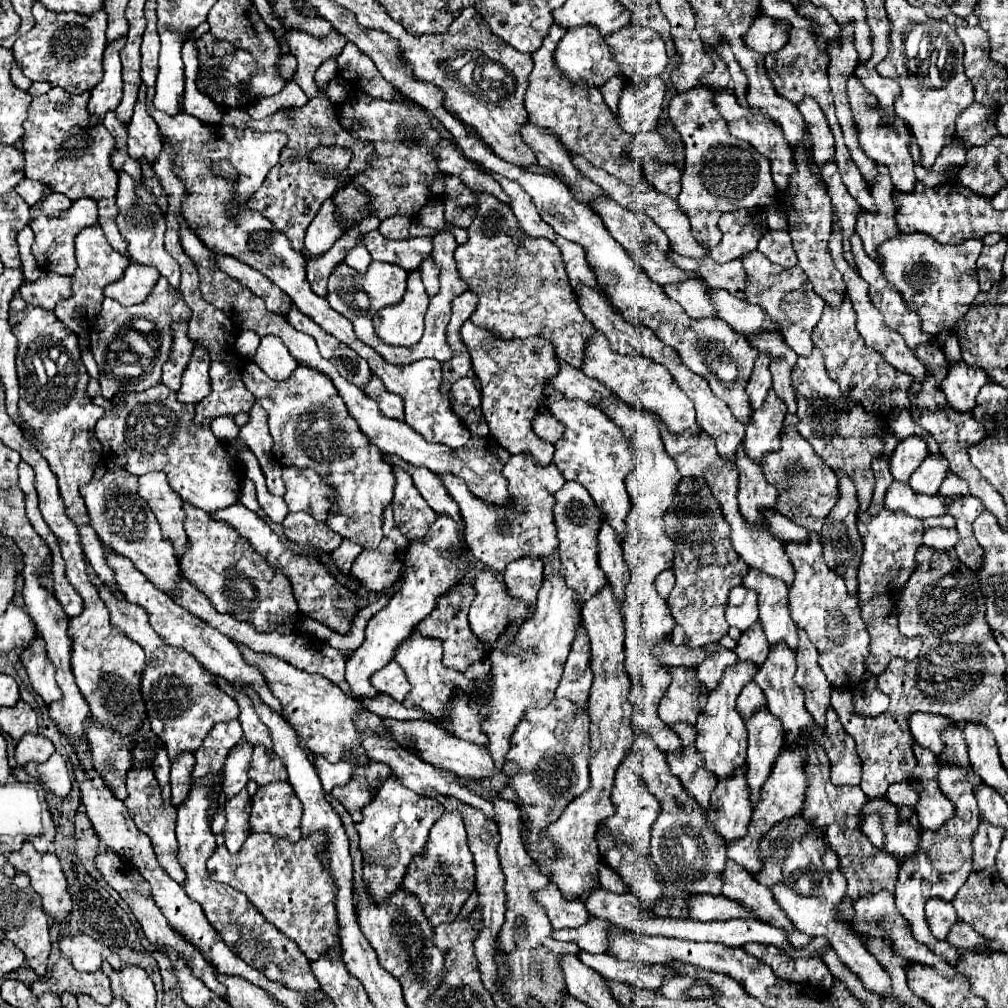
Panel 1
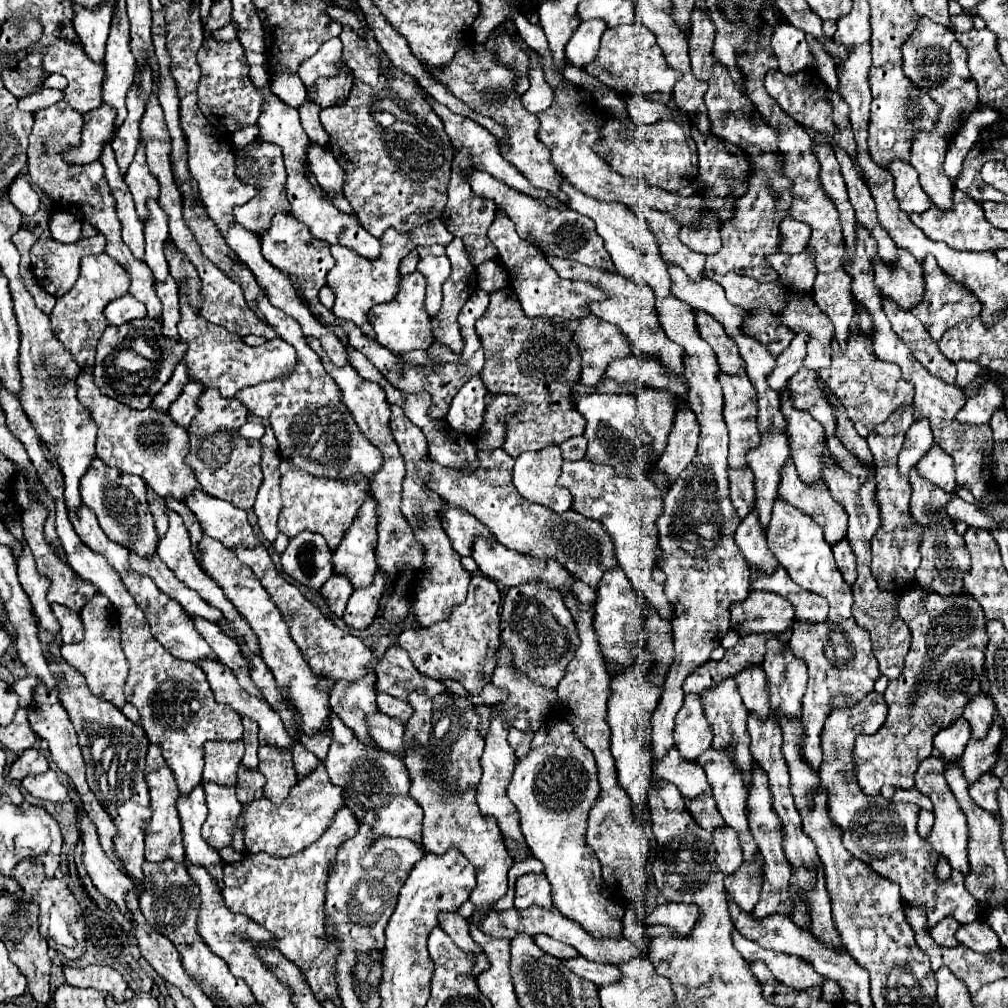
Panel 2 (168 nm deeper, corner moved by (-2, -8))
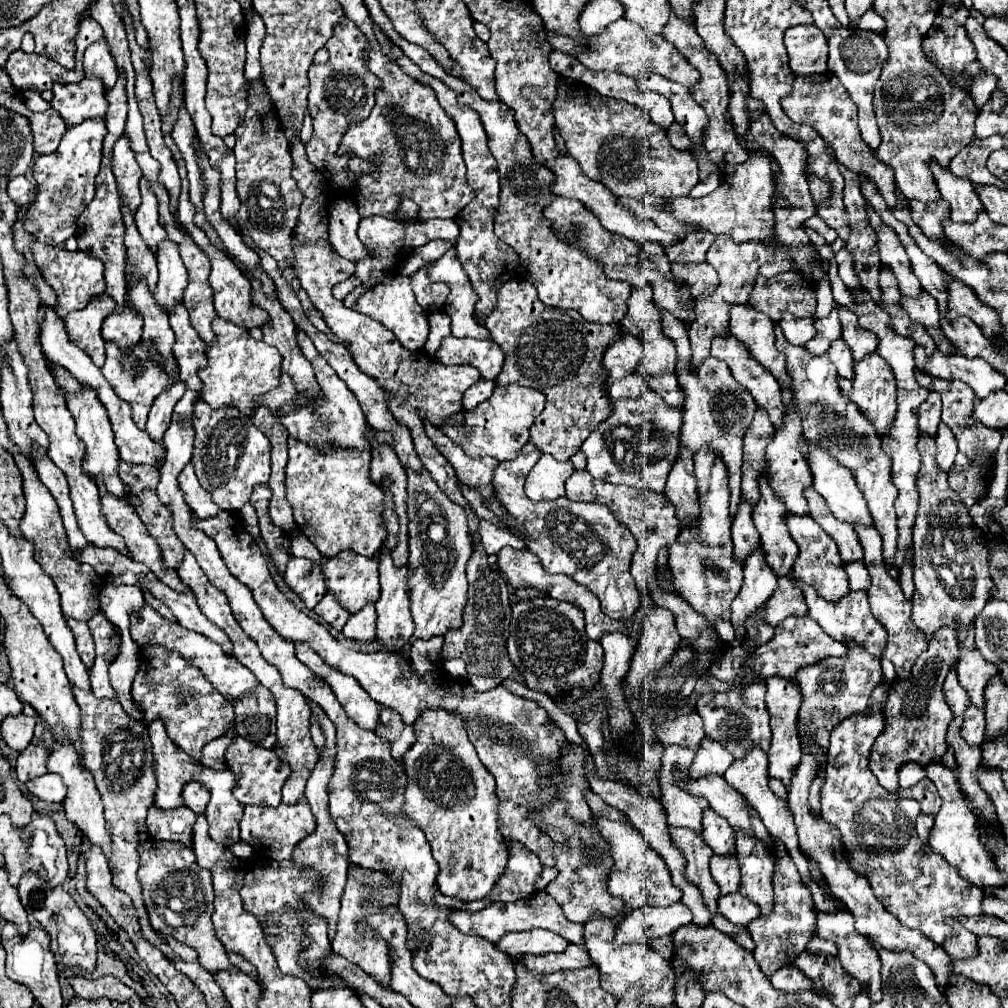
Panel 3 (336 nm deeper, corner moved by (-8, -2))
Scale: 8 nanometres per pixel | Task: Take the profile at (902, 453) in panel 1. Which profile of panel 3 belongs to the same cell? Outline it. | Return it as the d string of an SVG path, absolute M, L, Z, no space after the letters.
M930 391L928 399L918 409L918 427L920 427L920 431L924 431L932 437L936 435L936 429L938 429L938 423L940 423L940 409L942 409L940 395L936 391Z

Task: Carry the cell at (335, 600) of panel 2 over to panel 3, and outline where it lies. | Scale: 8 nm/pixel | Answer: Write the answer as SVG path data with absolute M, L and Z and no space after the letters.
M324 595L324 599L314 607L314 613L318 615L318 617L322 617L332 629L336 629L336 631L340 631L344 625L346 625L346 621L348 621L348 617L350 617L350 613L348 611L344 611L340 605L338 605L338 601L336 601L336 597L334 595Z

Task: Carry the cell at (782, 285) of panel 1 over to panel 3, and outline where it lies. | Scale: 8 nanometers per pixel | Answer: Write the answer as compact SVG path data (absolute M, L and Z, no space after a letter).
M838 339L832 343L830 351L828 351L830 361L836 365L840 377L844 379L854 379L854 359L852 359L852 351L850 347L844 343L844 339Z

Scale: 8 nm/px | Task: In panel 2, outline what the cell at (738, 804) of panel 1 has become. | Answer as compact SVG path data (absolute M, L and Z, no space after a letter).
M722 825L720 829L712 831L714 837L714 849L716 849L716 863L722 873L734 873L742 865L740 857L740 843L736 841L736 833L728 829L728 825Z

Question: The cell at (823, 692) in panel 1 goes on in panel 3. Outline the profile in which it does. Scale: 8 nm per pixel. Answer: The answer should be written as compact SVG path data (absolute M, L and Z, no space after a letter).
M876 705L872 707L868 715L850 715L850 719L844 719L834 727L830 735L830 747L828 747L828 767L826 767L826 783L822 787L822 819L836 827L840 831L842 839L842 853L846 859L850 859L850 869L860 871L870 881L874 895L880 899L886 911L890 911L900 923L904 923L910 929L922 931L928 939L942 945L946 937L954 935L954 929L944 925L946 917L968 917L968 915L980 915L980 903L984 897L984 891L974 887L972 883L964 881L958 875L958 869L952 867L942 855L936 855L930 851L930 847L918 839L916 835L916 817L920 815L920 803L914 799L902 799L890 791L886 791L878 779L868 769L868 757L870 747L876 741L876 737L884 729L884 715L882 709Z

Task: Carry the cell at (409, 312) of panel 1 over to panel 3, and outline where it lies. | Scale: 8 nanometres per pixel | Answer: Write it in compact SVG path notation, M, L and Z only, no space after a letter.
M388 275L386 279L382 279L382 283L372 287L370 291L366 291L366 295L360 295L358 303L354 303L352 309L380 321L386 329L390 329L398 337L400 345L410 351L420 351L428 339L428 331L430 331L428 311L416 303L416 297L412 293L412 285L410 285L410 277Z

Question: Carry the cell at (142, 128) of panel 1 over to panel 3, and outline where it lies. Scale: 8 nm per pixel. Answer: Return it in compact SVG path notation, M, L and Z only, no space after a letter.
M146 179L140 181L140 191L142 191L142 203L134 215L138 233L150 247L150 251L156 255L160 243L166 239L166 231L162 231L162 225L158 223L158 201L154 199L154 193L150 191Z

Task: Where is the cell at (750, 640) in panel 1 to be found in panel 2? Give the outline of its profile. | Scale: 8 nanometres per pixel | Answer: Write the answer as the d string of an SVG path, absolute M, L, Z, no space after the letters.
M762 667L742 669L736 675L736 683L746 709L758 713L760 717L766 717L770 709L768 709L768 679L764 677L764 669Z

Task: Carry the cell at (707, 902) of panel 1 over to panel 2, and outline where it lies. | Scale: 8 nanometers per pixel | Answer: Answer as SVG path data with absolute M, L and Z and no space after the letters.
M684 903L660 905L646 919L648 925L668 925L680 931L682 935L688 935L698 921L700 921L700 909L696 909L696 905L684 905Z

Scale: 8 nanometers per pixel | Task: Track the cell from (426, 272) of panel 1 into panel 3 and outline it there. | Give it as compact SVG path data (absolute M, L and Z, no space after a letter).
M426 267L426 271L414 273L410 279L412 279L414 295L416 295L418 303L420 303L426 311L434 311L434 309L440 309L440 307L444 305L450 289L448 289L446 283L434 283L434 281L430 281L430 277L428 277L428 267Z

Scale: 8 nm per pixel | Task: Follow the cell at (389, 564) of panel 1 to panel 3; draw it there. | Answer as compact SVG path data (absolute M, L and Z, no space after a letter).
M366 605L358 615L350 615L342 629L342 635L356 643L370 643L376 635L376 611L374 605Z

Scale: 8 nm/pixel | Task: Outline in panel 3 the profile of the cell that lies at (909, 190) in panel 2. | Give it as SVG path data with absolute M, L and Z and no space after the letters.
M944 199L936 201L936 203L910 201L910 213L912 213L914 223L922 229L922 233L928 239L946 241L946 237L942 235L942 223L950 217L950 209Z

